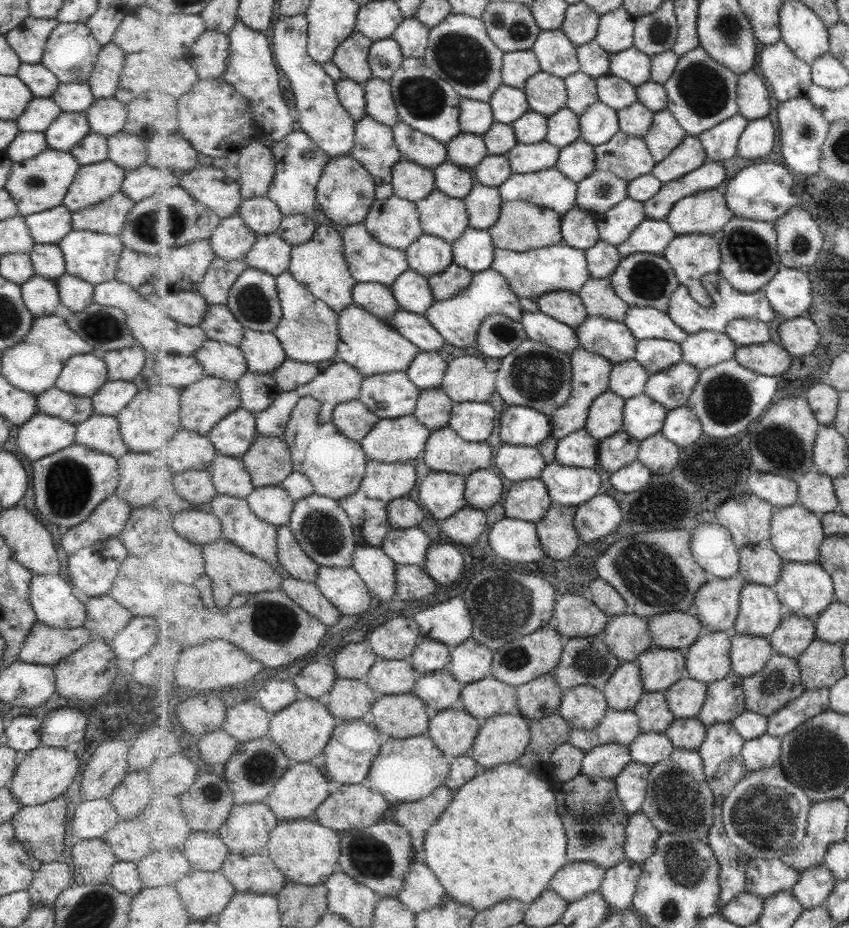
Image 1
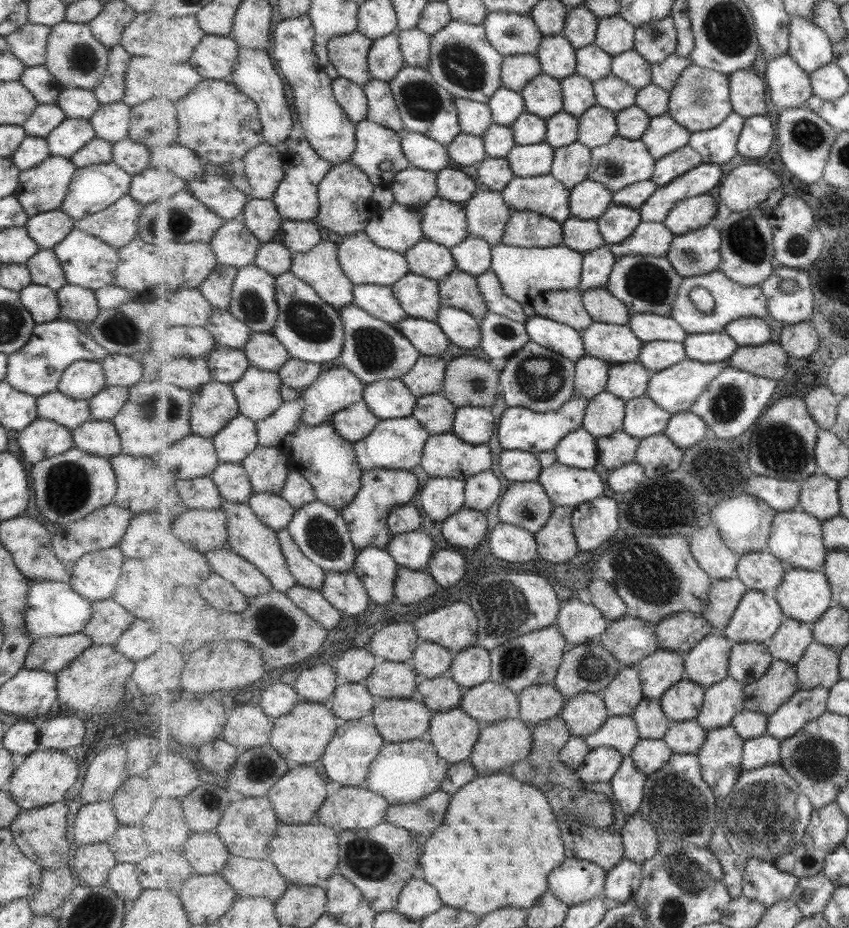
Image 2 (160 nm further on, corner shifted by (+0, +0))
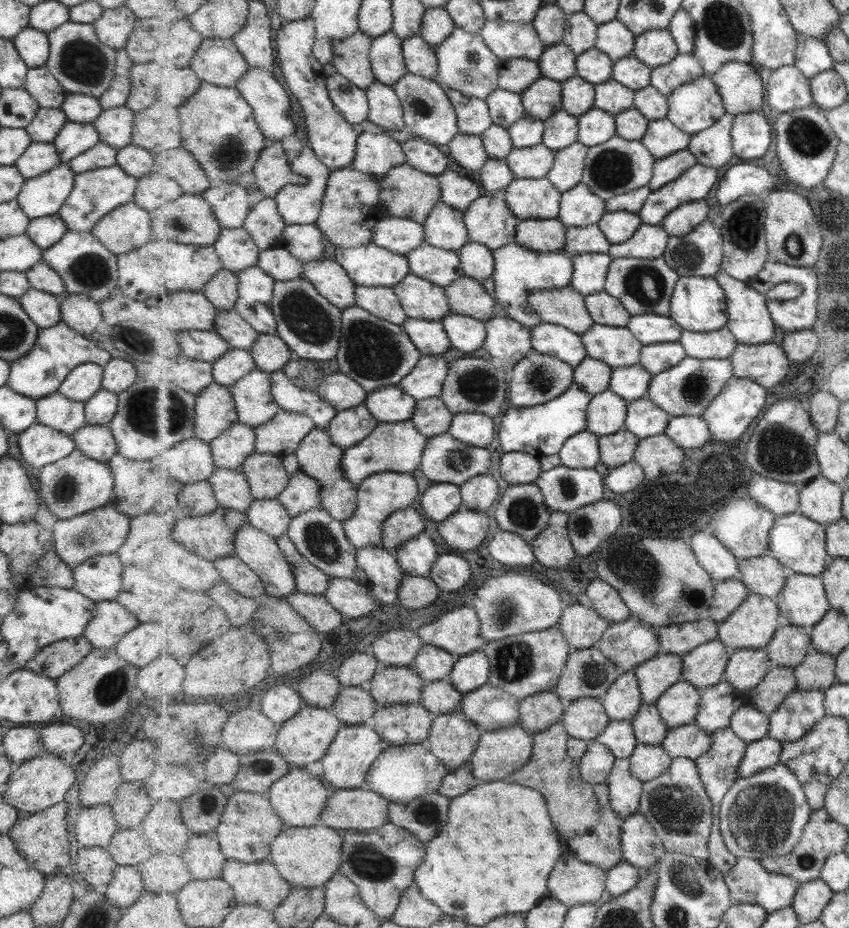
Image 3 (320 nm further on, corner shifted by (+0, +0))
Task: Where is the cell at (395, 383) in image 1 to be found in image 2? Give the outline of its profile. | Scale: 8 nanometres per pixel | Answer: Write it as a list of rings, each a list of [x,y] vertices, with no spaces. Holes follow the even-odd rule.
[[[386,379],[368,383],[364,392],[364,401],[382,419],[397,419],[411,417],[418,398],[403,380]]]

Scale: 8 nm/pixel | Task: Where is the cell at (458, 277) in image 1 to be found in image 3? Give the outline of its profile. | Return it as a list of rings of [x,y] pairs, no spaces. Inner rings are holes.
[[[463,275],[456,282],[445,287],[449,306],[455,313],[477,317],[488,321],[500,314],[499,305],[481,283],[470,276]]]

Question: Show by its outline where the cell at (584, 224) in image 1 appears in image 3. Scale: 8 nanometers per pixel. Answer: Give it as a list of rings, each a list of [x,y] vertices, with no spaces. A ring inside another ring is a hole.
[[[598,224],[587,227],[567,227],[565,251],[568,254],[608,254],[611,248],[612,242],[607,240]]]

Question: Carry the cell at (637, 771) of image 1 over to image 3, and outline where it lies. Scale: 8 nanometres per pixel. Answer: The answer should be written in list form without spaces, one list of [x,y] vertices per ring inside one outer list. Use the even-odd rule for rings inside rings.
[[[630,759],[616,760],[616,767],[613,768],[607,784],[610,789],[610,801],[615,812],[628,817],[640,810],[644,782],[633,776]]]

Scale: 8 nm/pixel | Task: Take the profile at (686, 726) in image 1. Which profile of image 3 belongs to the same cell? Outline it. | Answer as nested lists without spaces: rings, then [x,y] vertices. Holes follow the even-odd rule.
[[[694,722],[683,727],[670,728],[662,746],[672,759],[687,757],[696,761],[707,755],[712,743],[712,734]]]

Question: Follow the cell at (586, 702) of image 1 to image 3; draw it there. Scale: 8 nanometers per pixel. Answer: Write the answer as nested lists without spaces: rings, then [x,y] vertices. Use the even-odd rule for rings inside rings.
[[[584,697],[566,704],[560,722],[564,724],[570,737],[591,742],[613,721],[608,716],[602,699]]]

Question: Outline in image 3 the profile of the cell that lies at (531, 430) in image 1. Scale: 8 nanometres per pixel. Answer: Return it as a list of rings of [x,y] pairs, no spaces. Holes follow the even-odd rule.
[[[574,383],[563,395],[536,407],[515,407],[506,410],[498,432],[503,452],[526,452],[541,457],[559,454],[568,438],[588,430],[588,408],[594,397]]]

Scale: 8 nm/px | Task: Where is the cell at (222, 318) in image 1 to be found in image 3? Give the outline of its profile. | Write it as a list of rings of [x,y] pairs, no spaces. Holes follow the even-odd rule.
[[[220,310],[216,318],[215,332],[218,332],[233,349],[250,351],[260,339],[261,333],[253,328],[237,311]]]

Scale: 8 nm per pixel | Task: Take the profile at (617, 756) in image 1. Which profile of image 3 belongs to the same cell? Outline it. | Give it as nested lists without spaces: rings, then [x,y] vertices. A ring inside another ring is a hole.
[[[591,741],[589,750],[579,760],[581,777],[594,786],[608,783],[611,772],[616,767],[616,760],[607,746]]]

